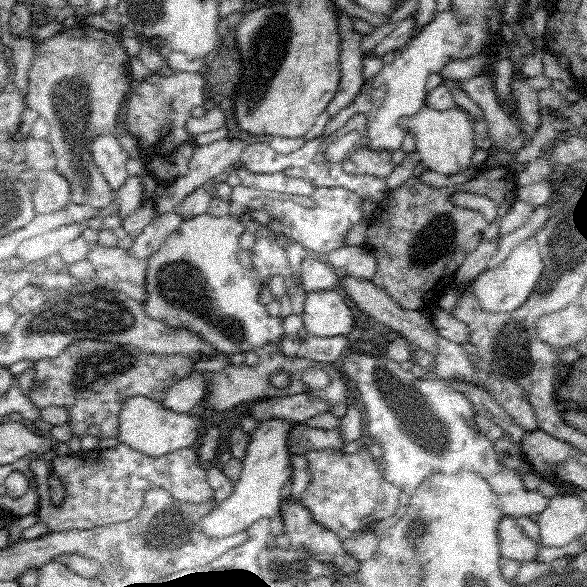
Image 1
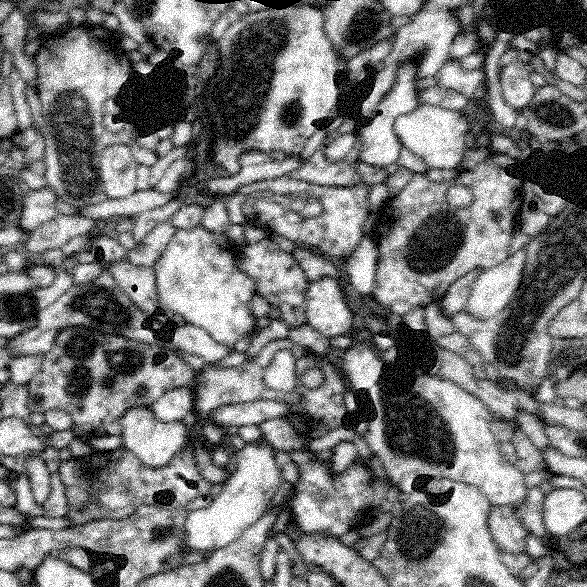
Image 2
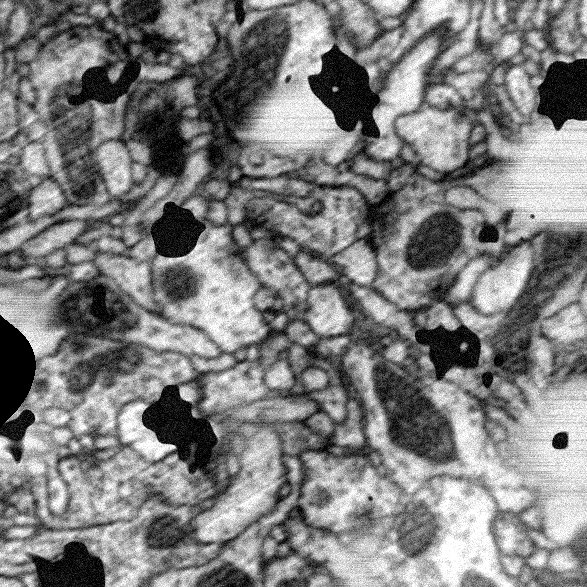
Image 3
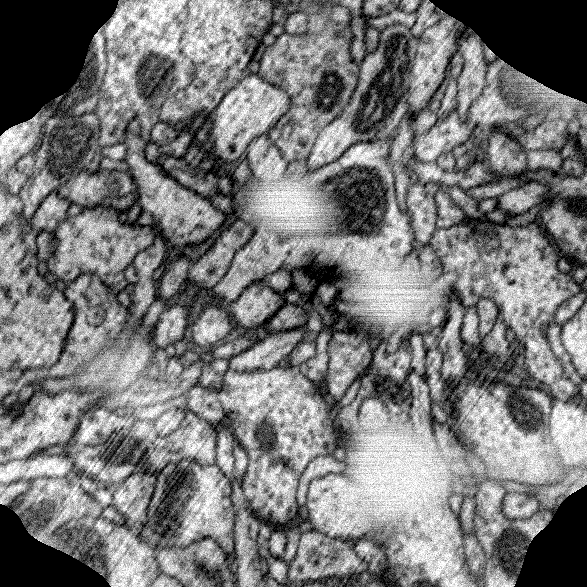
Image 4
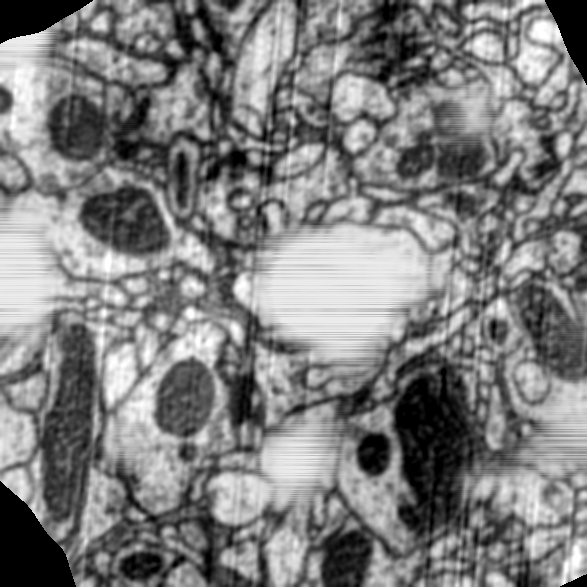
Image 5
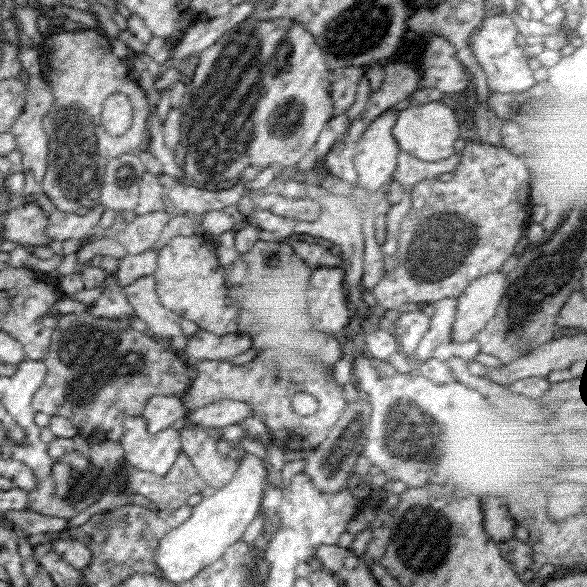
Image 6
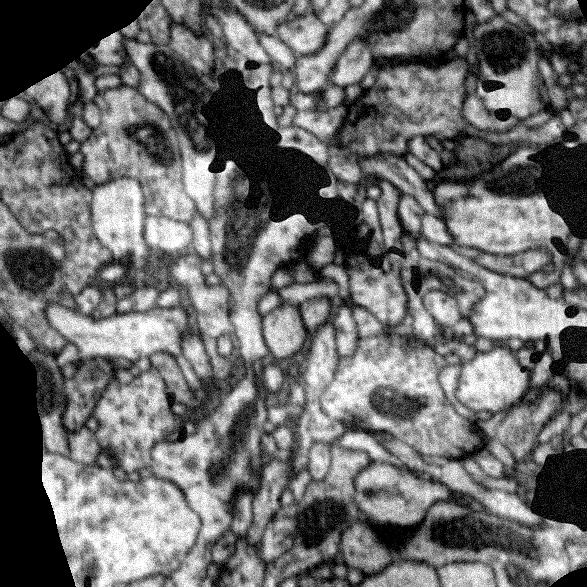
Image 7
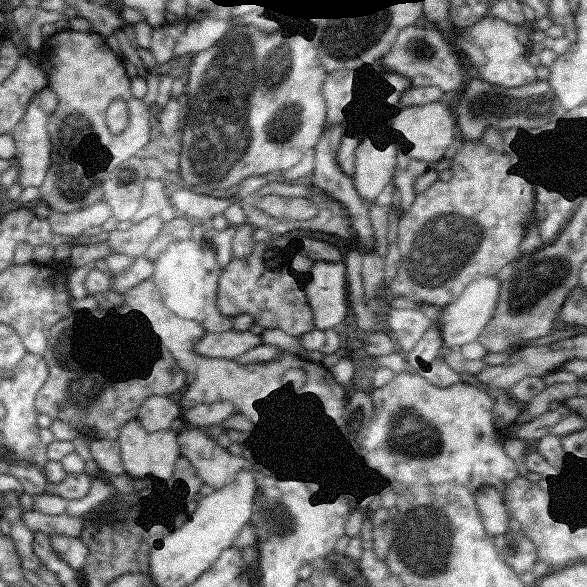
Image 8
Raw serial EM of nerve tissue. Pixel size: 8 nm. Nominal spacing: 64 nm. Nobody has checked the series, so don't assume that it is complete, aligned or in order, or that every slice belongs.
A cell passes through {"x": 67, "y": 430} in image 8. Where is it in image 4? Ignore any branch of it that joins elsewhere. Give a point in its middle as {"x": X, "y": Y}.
{"x": 316, "y": 22}

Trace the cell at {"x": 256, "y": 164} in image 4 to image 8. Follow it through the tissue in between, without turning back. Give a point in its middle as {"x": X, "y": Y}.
{"x": 157, "y": 414}

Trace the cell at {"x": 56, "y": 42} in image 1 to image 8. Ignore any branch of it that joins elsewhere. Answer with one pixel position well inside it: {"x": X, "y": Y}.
{"x": 80, "y": 68}

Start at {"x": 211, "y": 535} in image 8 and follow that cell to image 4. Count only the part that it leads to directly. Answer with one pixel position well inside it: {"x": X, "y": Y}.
{"x": 183, "y": 217}

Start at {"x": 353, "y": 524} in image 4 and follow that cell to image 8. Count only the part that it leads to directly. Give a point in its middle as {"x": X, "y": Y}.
{"x": 425, "y": 133}

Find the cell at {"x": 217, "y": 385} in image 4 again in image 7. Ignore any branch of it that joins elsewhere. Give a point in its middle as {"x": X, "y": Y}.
{"x": 277, "y": 415}

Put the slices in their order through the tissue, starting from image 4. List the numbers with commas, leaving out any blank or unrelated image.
4, 7, 1, 3, 2, 5, 6, 8

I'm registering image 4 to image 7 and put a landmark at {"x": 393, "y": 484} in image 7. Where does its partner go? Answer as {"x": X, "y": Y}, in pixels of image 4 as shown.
{"x": 203, "y": 488}

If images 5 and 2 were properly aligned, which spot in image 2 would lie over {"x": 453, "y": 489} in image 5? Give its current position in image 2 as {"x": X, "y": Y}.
{"x": 232, "y": 49}

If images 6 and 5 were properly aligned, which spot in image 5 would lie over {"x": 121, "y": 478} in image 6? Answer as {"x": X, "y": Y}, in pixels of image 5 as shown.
{"x": 372, "y": 53}

